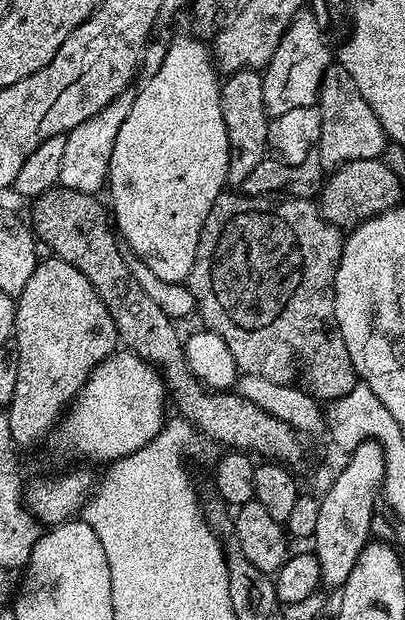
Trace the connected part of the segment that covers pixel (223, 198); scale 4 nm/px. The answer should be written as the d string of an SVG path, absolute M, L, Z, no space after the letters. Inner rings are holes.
M224 192L217 196L217 200L213 204L213 208L209 208L209 216L205 216L205 224L201 228L201 236L199 237L199 243L197 244L197 256L195 257L195 263L193 264L193 268L191 269L191 274L186 280L186 285L191 287L191 291L193 292L193 296L195 297L195 305L201 311L203 310L203 314L208 318L209 321L212 322L214 327L213 333L217 336L221 336L221 340L225 340L225 344L229 344L229 352L233 352L233 360L240 368L240 371L244 375L252 374L253 376L261 376L265 380L273 380L274 382L285 382L288 384L294 383L295 373L299 370L299 378L298 381L302 383L305 387L308 394L314 396L316 399L324 400L323 398L327 398L326 400L334 400L340 398L341 396L345 396L350 392L352 388L357 385L357 375L355 372L355 368L353 366L353 360L349 358L349 352L345 349L341 344L335 344L335 346L327 346L327 322L329 326L329 299L335 293L335 273L337 272L337 268L339 267L339 261L341 260L341 252L343 251L343 244L345 241L345 234L340 227L333 225L331 222L325 221L323 218L323 213L319 211L318 205L311 198L292 198L290 196L264 196L262 198L254 198L253 196L249 196L248 194L244 194L242 192L231 192L235 194L230 194L230 192Z

